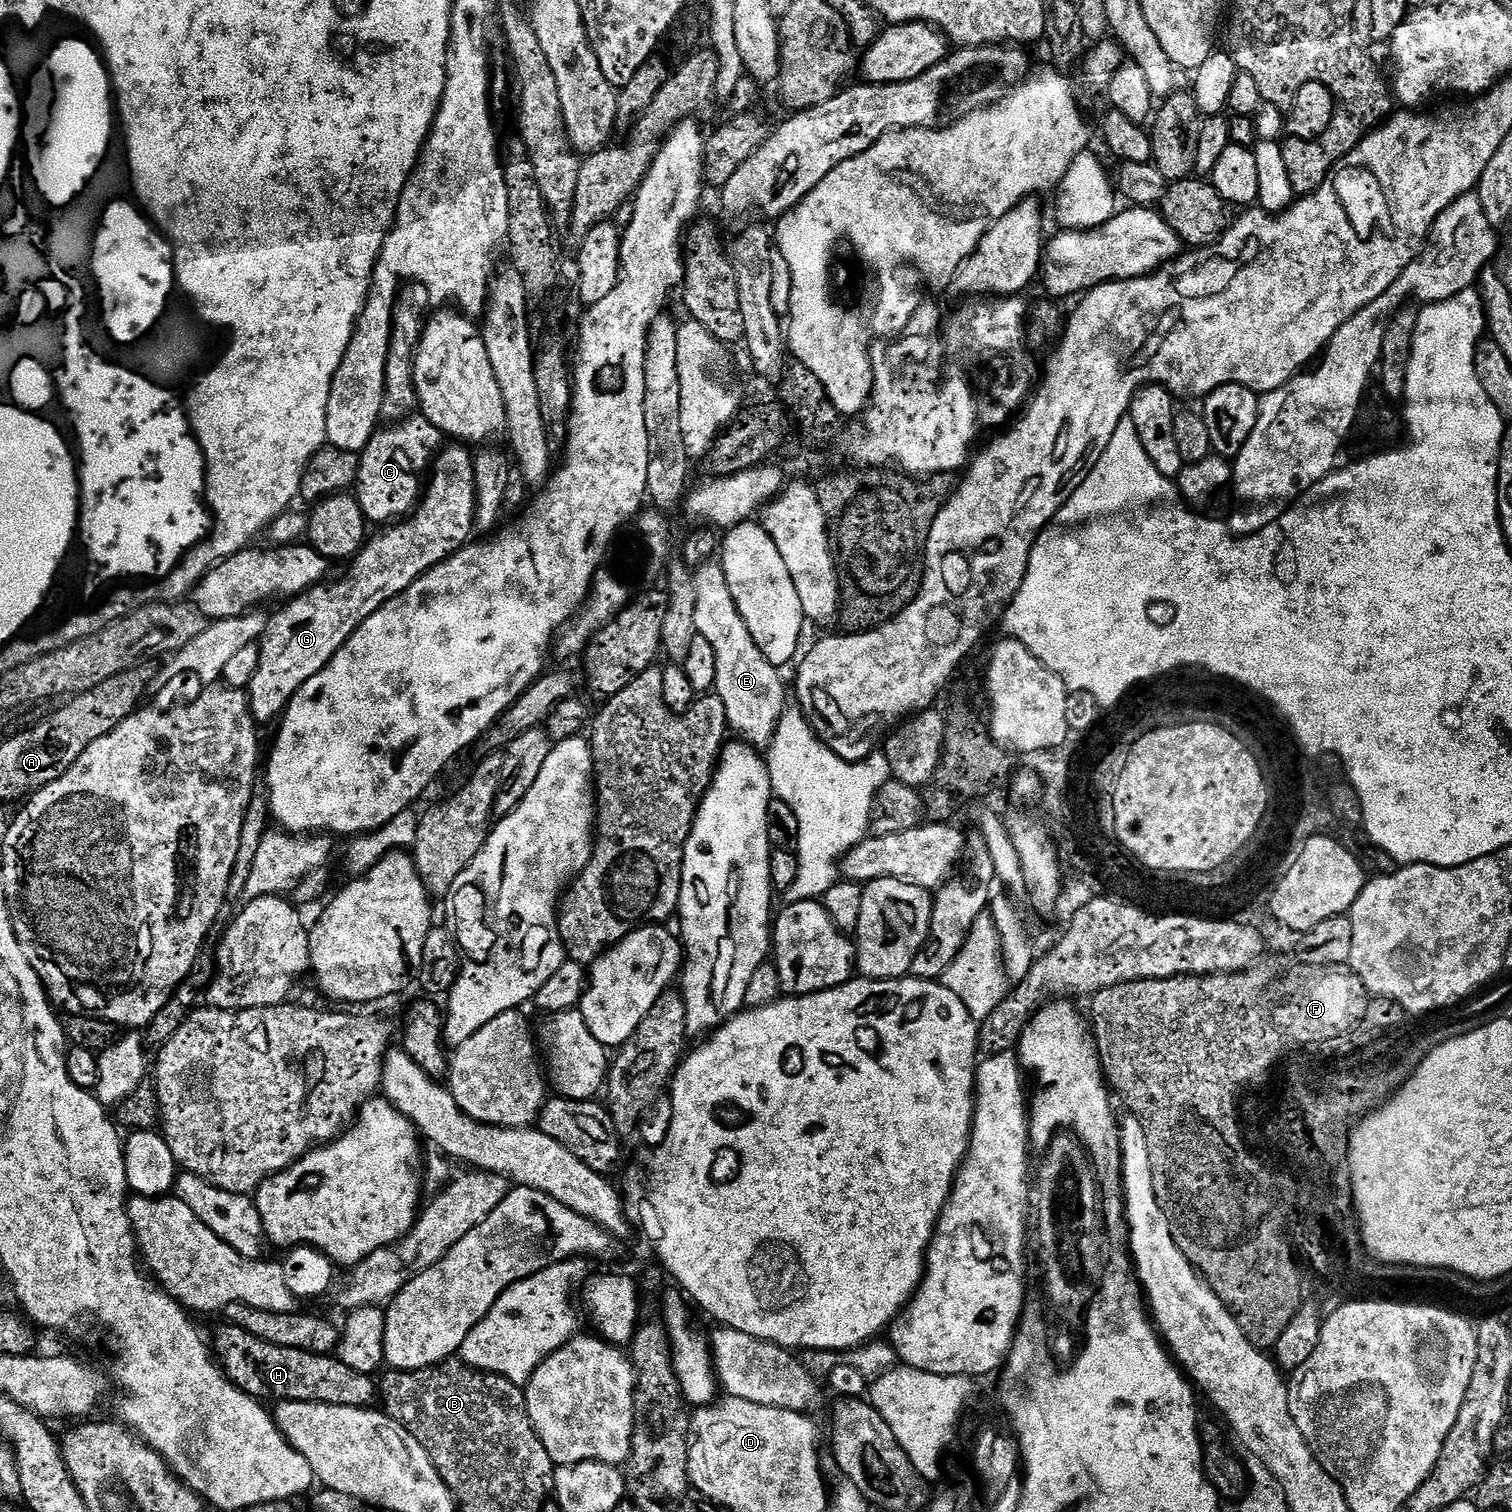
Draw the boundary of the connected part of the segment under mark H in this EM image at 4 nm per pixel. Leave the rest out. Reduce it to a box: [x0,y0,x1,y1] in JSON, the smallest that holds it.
[214,1326,378,1408]

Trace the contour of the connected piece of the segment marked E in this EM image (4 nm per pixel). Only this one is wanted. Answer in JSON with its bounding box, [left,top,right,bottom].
[694,562,789,749]

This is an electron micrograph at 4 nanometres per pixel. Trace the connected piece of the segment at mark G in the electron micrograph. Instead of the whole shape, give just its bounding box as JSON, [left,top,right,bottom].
[246,443,476,725]

